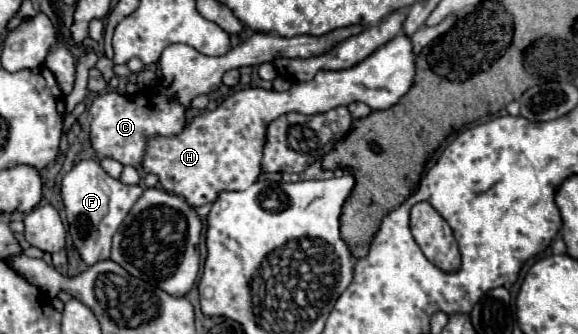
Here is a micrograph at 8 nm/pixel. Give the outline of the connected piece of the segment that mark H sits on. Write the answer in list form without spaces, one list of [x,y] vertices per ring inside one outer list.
[[[401,31],[351,69],[319,71],[311,81],[295,83],[283,93],[267,89],[241,89],[225,99],[215,111],[193,117],[181,133],[147,137],[143,169],[145,173],[155,173],[165,191],[185,197],[191,207],[213,203],[221,191],[243,191],[257,181],[269,121],[291,111],[303,115],[325,113],[353,101],[363,101],[371,109],[389,109],[409,91],[413,77],[413,43],[411,37]]]

